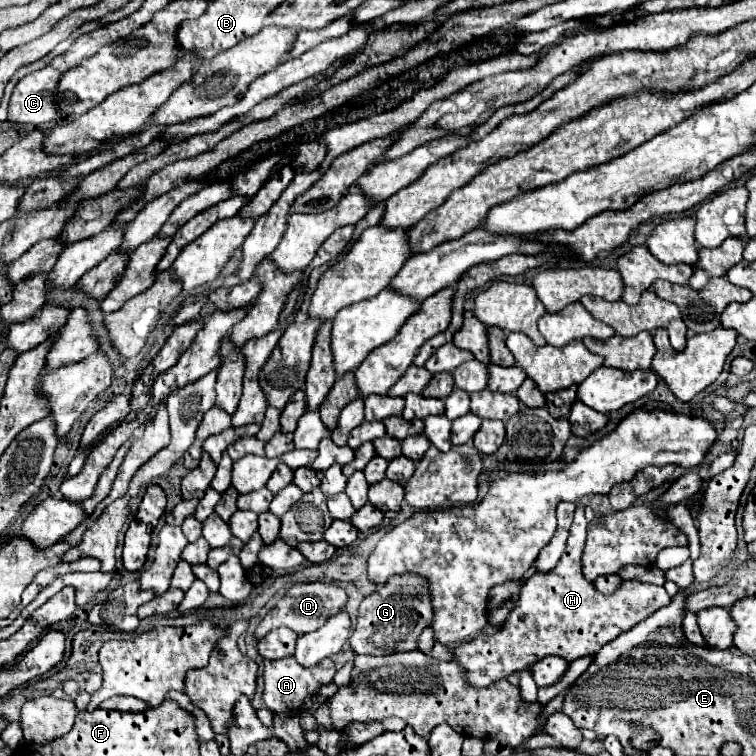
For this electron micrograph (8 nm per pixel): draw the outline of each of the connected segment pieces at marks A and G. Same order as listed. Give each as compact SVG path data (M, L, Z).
M294 656L288 658L280 658L280 660L266 660L264 662L264 704L268 710L272 712L298 712L300 708L304 708L306 700L316 696L318 690L326 684L332 684L332 678L336 674L336 666L330 658L320 660L314 668L302 668Z
M412 572L402 576L392 576L386 584L382 584L376 592L366 596L358 608L358 624L354 634L350 636L350 646L356 654L368 656L388 656L390 652L408 652L410 648L418 648L418 636L424 628L432 624L432 600L430 600L430 586L422 576L414 576Z

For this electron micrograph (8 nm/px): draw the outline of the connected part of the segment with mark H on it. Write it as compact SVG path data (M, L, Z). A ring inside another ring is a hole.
M578 504L566 550L556 568L552 568L552 572L536 572L526 580L502 630L496 630L494 634L478 634L470 642L454 648L456 660L466 668L466 682L472 686L488 686L512 672L530 668L546 656L560 656L566 662L594 656L606 642L628 632L638 622L670 604L664 586L652 586L638 580L622 580L620 588L610 596L596 592L594 584L582 576L586 526L584 504Z

